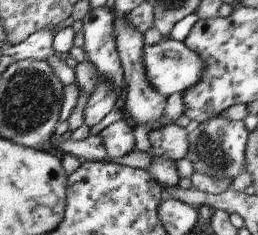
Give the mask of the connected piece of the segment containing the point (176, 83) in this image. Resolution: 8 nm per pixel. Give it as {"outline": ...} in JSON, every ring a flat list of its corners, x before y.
{"outline":[[167,38,144,47,144,71,152,87,169,97,195,85,203,77,204,59,184,42]]}

